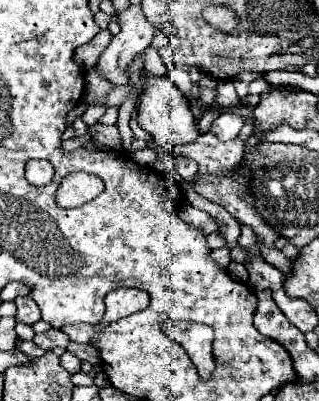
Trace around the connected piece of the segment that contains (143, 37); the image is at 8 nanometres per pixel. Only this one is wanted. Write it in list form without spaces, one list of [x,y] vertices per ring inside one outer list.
[[[129,6],[127,10],[119,12],[119,24],[121,32],[111,38],[95,66],[95,70],[115,86],[129,82],[129,64],[151,44],[155,30],[159,30],[155,24],[147,22],[141,6]]]

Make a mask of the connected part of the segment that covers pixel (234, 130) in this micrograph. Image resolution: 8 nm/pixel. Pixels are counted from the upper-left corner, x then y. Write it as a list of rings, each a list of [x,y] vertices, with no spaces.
[[[227,112],[227,114],[221,114],[221,116],[213,122],[211,132],[215,132],[215,136],[221,138],[221,140],[233,140],[233,138],[237,138],[239,130],[243,128],[243,124],[245,124],[245,118],[243,118],[243,116]]]

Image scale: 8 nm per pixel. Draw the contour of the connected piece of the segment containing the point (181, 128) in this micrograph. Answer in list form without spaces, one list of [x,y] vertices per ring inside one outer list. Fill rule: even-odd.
[[[149,76],[143,92],[139,96],[137,104],[137,124],[147,130],[157,144],[187,144],[195,142],[199,136],[197,122],[193,118],[193,112],[189,110],[189,102],[185,94],[177,88],[177,84],[171,80],[171,76]]]

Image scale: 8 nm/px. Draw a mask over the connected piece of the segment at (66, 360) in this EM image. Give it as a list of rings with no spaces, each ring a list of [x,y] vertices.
[[[65,352],[61,356],[61,366],[69,372],[69,374],[77,374],[81,370],[81,360],[77,356],[73,356],[71,352]]]

